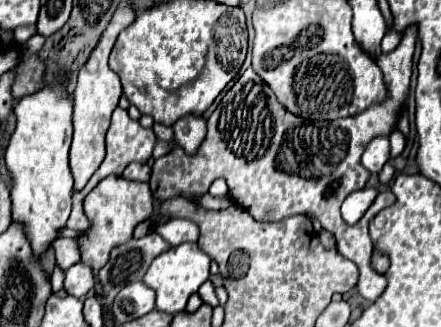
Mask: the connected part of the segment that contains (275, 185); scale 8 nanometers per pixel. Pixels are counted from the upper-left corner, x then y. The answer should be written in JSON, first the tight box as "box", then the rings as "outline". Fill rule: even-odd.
{"box":[150,25,416,301],"outline":[[[408,25],[398,47],[378,61],[390,91],[388,99],[346,119],[304,123],[304,119],[292,115],[274,97],[274,91],[262,81],[262,77],[248,67],[208,117],[208,133],[200,149],[194,155],[186,155],[180,145],[174,145],[162,159],[156,159],[150,177],[152,195],[156,199],[202,195],[208,191],[214,179],[222,177],[228,183],[230,199],[244,207],[256,221],[274,223],[296,213],[308,213],[322,225],[322,229],[334,233],[338,253],[354,261],[360,269],[356,291],[368,301],[376,301],[386,287],[386,277],[372,267],[369,223],[382,209],[392,205],[396,198],[391,191],[380,192],[356,225],[348,225],[340,219],[340,205],[348,193],[362,189],[370,179],[370,171],[366,171],[360,163],[360,155],[370,139],[390,135],[390,131],[396,127],[398,113],[408,97],[416,39],[416,25]],[[314,125],[320,133],[316,141]]]}

